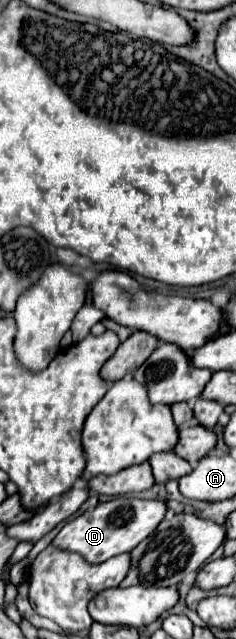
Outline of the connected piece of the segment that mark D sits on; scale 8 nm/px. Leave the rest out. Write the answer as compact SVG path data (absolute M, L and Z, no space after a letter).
M119 496L109 502L101 502L93 510L87 510L75 520L67 522L51 544L61 550L81 554L89 564L101 564L111 556L131 552L141 540L145 540L149 534L155 532L165 512L167 512L167 504L163 500L139 500L139 498Z

